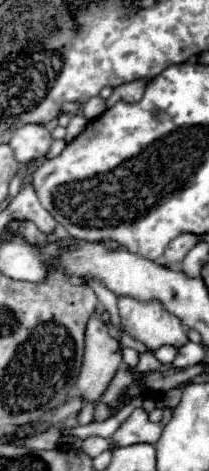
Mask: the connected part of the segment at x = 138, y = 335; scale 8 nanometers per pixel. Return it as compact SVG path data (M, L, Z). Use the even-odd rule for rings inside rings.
M122 296L118 298L118 310L126 332L134 340L146 344L152 352L164 344L180 348L188 340L180 320L166 312L162 304L140 302Z

